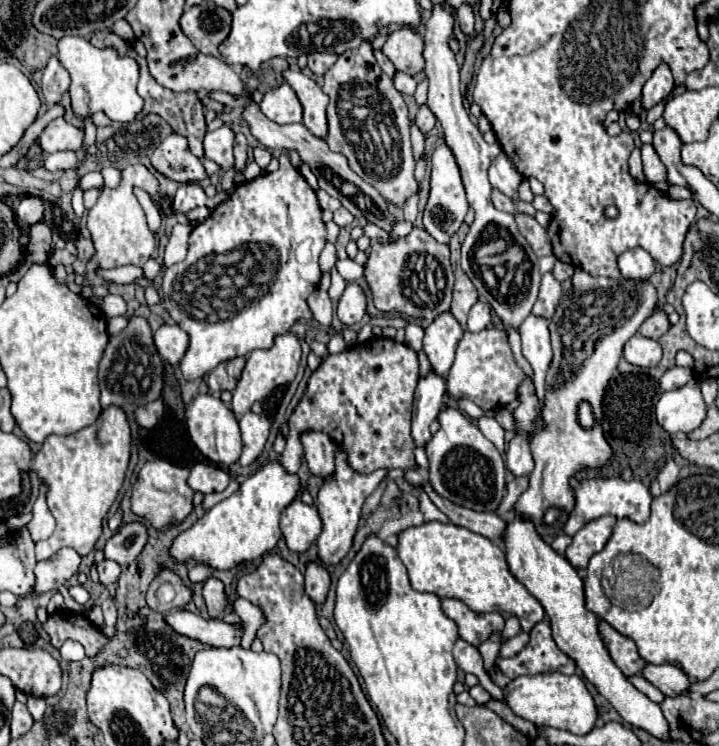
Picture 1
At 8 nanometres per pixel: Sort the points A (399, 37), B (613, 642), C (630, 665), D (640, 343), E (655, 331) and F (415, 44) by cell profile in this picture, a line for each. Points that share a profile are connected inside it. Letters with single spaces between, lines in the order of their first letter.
A F
B C
D
E

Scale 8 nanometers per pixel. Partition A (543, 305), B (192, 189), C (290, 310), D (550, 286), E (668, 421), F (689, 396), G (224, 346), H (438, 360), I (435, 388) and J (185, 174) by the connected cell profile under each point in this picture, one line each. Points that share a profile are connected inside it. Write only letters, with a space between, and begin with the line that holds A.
A D
B
C G
E F
H
I
J

